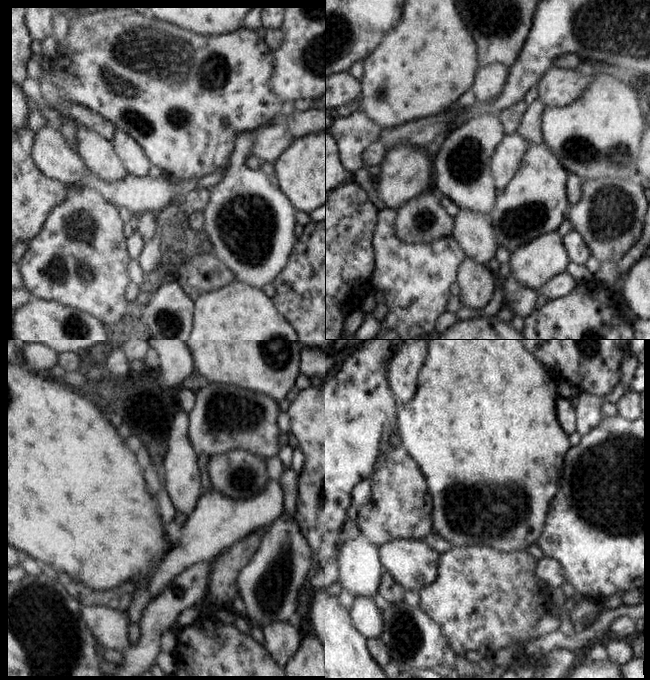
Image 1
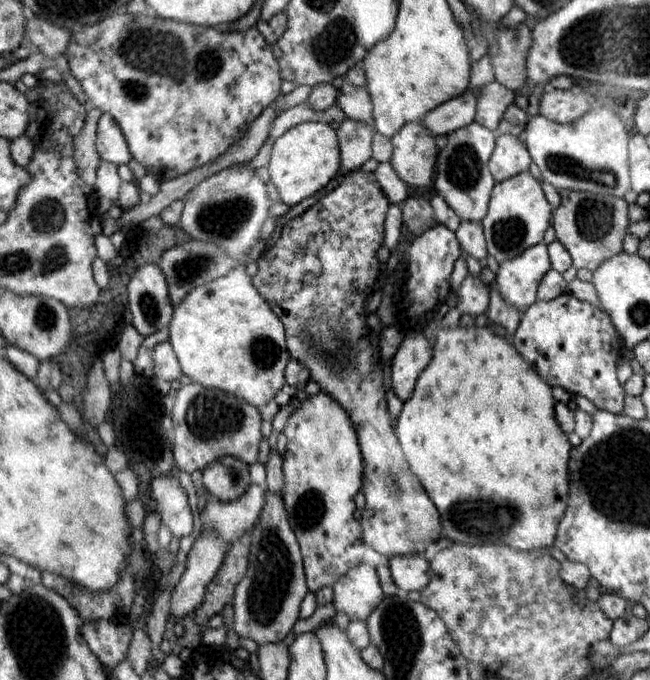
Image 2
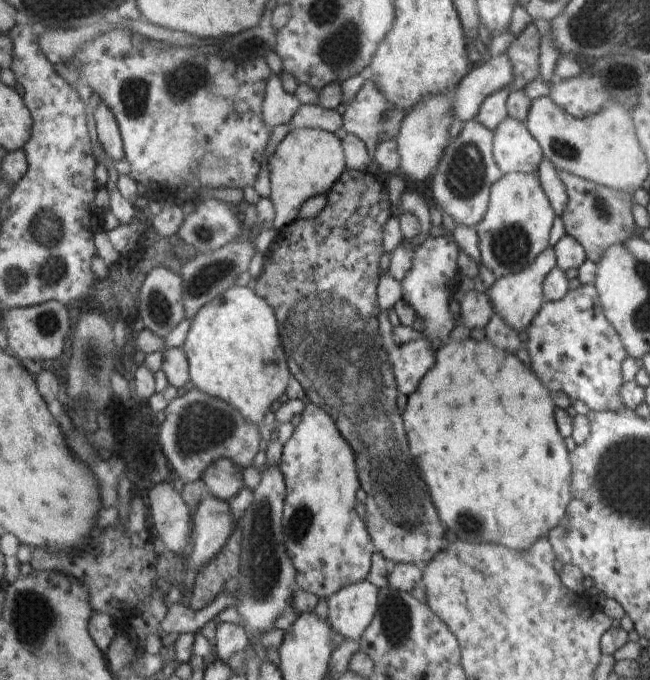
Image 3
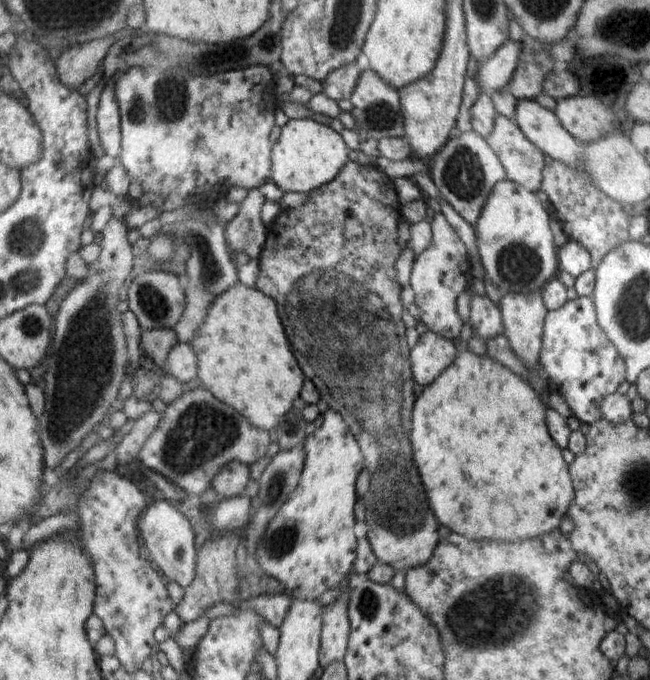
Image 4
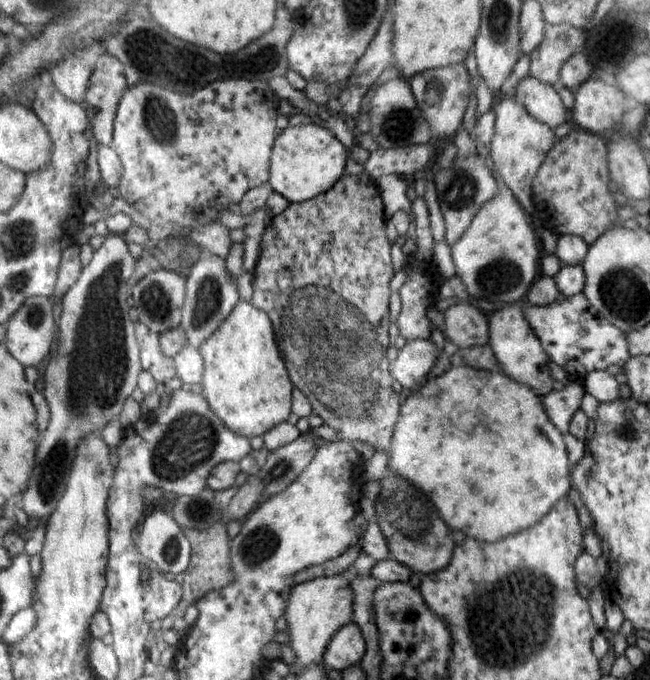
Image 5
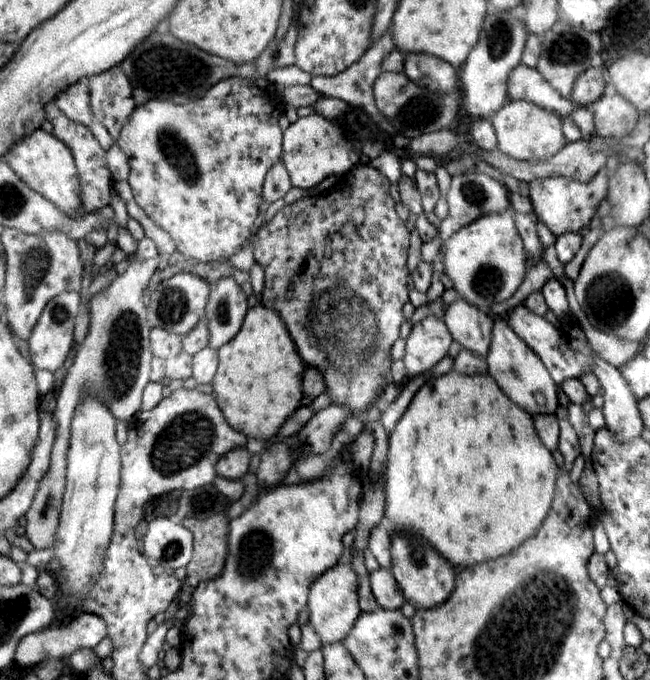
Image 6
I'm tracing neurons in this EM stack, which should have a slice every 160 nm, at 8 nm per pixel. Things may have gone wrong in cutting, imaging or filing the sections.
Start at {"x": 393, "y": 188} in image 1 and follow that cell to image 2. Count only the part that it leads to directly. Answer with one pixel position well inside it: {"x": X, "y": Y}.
{"x": 416, "y": 154}

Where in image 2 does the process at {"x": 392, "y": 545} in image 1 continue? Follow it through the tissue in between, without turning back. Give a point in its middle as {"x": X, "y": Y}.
{"x": 412, "y": 574}

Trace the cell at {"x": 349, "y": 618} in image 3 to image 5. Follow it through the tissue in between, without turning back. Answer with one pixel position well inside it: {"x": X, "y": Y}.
{"x": 347, "y": 649}

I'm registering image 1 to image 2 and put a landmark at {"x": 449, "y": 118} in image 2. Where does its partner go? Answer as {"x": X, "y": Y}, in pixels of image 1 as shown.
{"x": 453, "y": 113}

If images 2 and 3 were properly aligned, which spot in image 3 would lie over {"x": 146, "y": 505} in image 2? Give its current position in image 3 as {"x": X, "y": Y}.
{"x": 143, "y": 499}

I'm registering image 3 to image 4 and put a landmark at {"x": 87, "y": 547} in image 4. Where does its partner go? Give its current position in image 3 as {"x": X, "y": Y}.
{"x": 93, "y": 547}

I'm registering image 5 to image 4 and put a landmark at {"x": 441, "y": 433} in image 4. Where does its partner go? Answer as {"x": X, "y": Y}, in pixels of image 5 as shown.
{"x": 435, "y": 429}

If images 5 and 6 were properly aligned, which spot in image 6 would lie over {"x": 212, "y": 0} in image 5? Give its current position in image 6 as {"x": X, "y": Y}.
{"x": 220, "y": 1}

